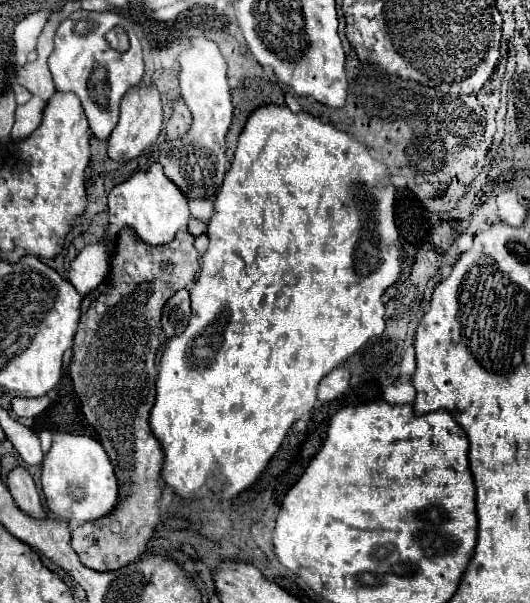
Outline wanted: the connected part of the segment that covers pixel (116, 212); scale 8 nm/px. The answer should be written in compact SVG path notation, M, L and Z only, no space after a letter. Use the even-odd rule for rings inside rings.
M152 163L144 173L132 175L128 181L116 185L108 193L108 211L110 211L110 229L104 235L104 239L114 241L118 231L122 227L134 227L136 235L150 243L150 245L164 245L174 239L174 235L180 229L188 227L190 211L188 211L188 199L180 191L180 187L174 185L172 179L166 177L164 167L160 163Z

